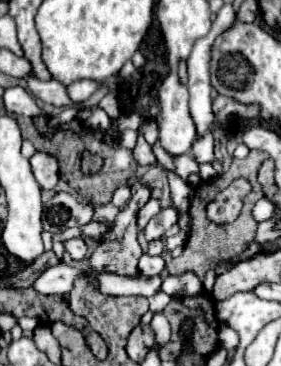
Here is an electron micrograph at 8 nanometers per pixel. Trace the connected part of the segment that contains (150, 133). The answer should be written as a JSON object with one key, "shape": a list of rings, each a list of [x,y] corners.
{"shape":[[[154,119],[144,121],[142,131],[144,131],[144,139],[146,139],[150,145],[154,145],[154,143],[158,141],[158,125],[156,125],[156,121],[154,121]]]}

